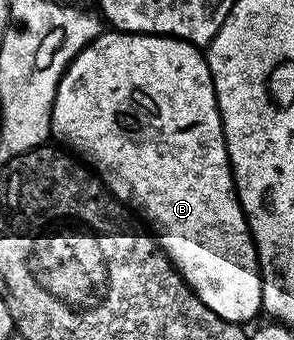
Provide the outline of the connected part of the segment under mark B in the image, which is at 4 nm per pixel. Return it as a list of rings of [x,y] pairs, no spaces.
[[[107,31],[96,37],[71,60],[70,67],[59,80],[51,112],[51,137],[59,140],[60,142],[56,142],[60,146],[66,147],[76,158],[81,159],[83,164],[102,181],[103,188],[111,196],[130,207],[136,214],[147,213],[148,219],[155,221],[160,233],[157,237],[160,249],[166,253],[167,258],[174,265],[175,270],[182,275],[188,287],[195,292],[197,299],[201,299],[201,303],[209,307],[209,311],[213,311],[226,321],[240,323],[248,323],[247,321],[253,320],[255,316],[260,316],[263,308],[263,281],[259,278],[259,258],[255,255],[255,241],[251,238],[250,227],[247,226],[243,204],[239,202],[239,196],[235,194],[235,177],[231,173],[231,160],[227,154],[223,120],[219,114],[219,96],[215,93],[215,81],[207,66],[206,56],[196,46],[189,41],[181,41],[178,37],[142,33]]]

